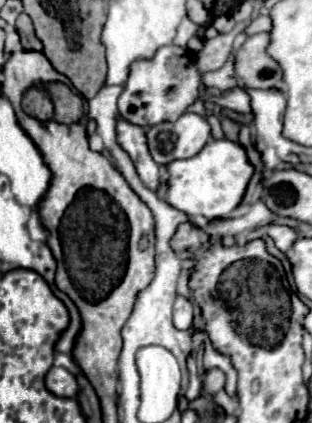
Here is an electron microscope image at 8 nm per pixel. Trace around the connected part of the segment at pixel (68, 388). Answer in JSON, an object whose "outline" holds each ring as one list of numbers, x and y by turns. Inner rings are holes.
{"outline":[[50,368,46,374,46,388,56,396,74,398,78,392,76,378,66,368]]}

